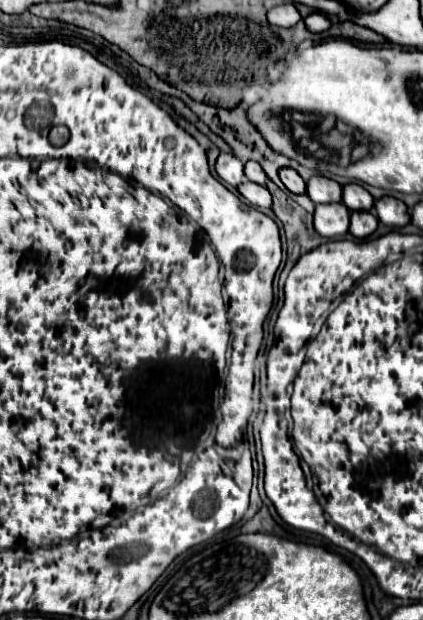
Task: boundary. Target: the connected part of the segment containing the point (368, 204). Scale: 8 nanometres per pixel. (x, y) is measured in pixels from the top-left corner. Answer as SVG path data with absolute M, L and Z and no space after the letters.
M349 183L343 187L343 203L349 211L371 211L375 199L357 183Z

